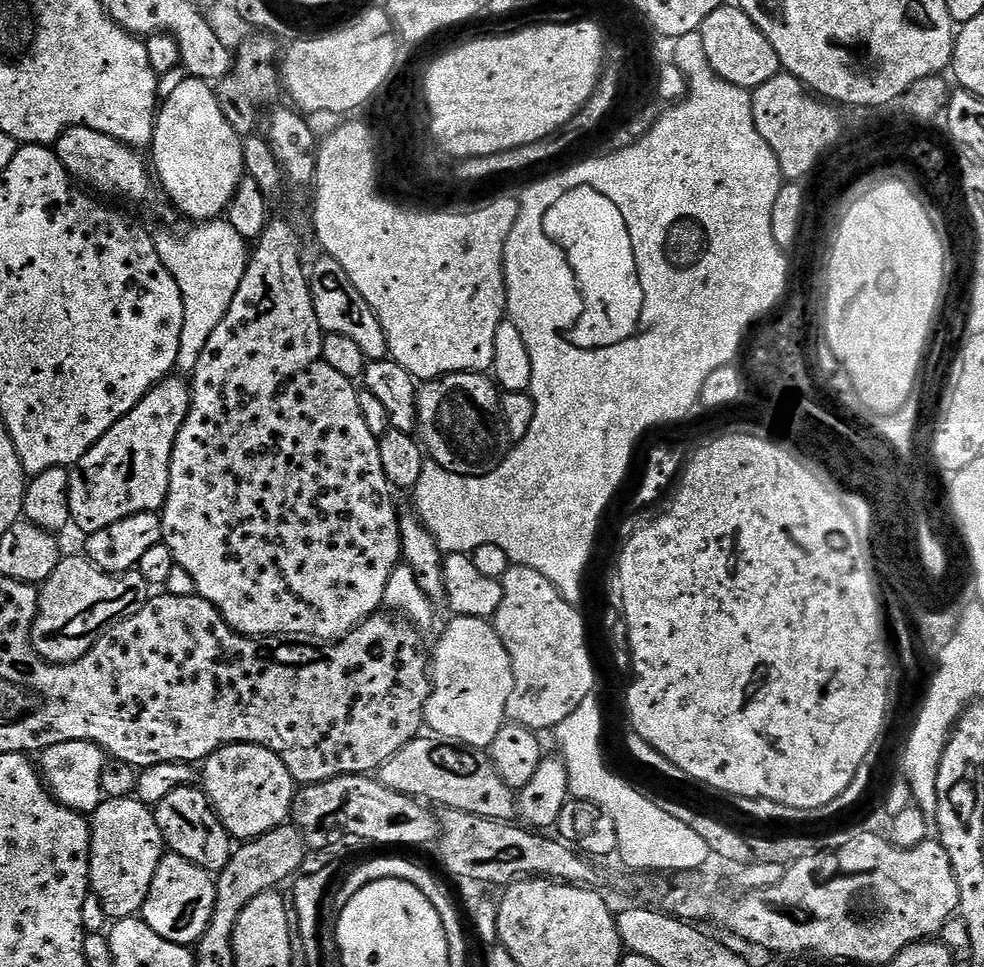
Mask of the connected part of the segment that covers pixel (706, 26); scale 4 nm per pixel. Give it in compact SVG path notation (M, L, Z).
M738 6L714 10L714 14L702 22L699 34L712 69L734 86L751 90L762 86L762 82L770 82L770 78L782 70L778 54L774 54L774 46L766 42L762 30L758 30L758 26L754 26L754 22L750 22L748 15Z

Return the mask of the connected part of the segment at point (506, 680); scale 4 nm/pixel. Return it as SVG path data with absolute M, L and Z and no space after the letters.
M452 616L449 621L436 644L436 649L433 647L430 652L432 693L426 702L424 722L435 735L446 740L477 750L488 750L491 749L498 730L506 723L510 694L514 690L514 670L510 654L489 621L465 616Z

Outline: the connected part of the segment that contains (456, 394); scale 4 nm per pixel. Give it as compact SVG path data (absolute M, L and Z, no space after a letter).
M455 372L438 380L421 383L416 393L416 426L427 459L459 476L485 476L494 471L510 451L508 431L500 405L501 395L495 379L483 372Z

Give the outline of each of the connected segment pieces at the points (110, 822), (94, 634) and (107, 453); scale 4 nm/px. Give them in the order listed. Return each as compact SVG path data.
M132 796L117 800L101 799L90 816L92 845L88 859L88 878L91 891L100 899L106 914L113 921L135 917L150 894L154 870L166 855L164 836L156 821L156 813L149 805Z
M83 554L65 555L54 574L50 574L50 578L39 585L38 591L40 601L36 620L32 624L32 646L40 659L47 660L49 664L73 664L75 660L80 660L115 624L138 614L138 610L142 610L142 606L146 606L150 599L150 586L139 570L111 576L95 568Z
M173 374L167 380L161 380L144 395L142 402L130 410L98 442L77 462L70 472L70 514L72 524L80 527L84 534L106 530L106 526L114 526L114 522L122 522L122 518L130 518L143 512L160 512L164 507L170 490L170 462L174 442L178 438L178 430L186 422L186 414L190 410L192 389L187 379Z

